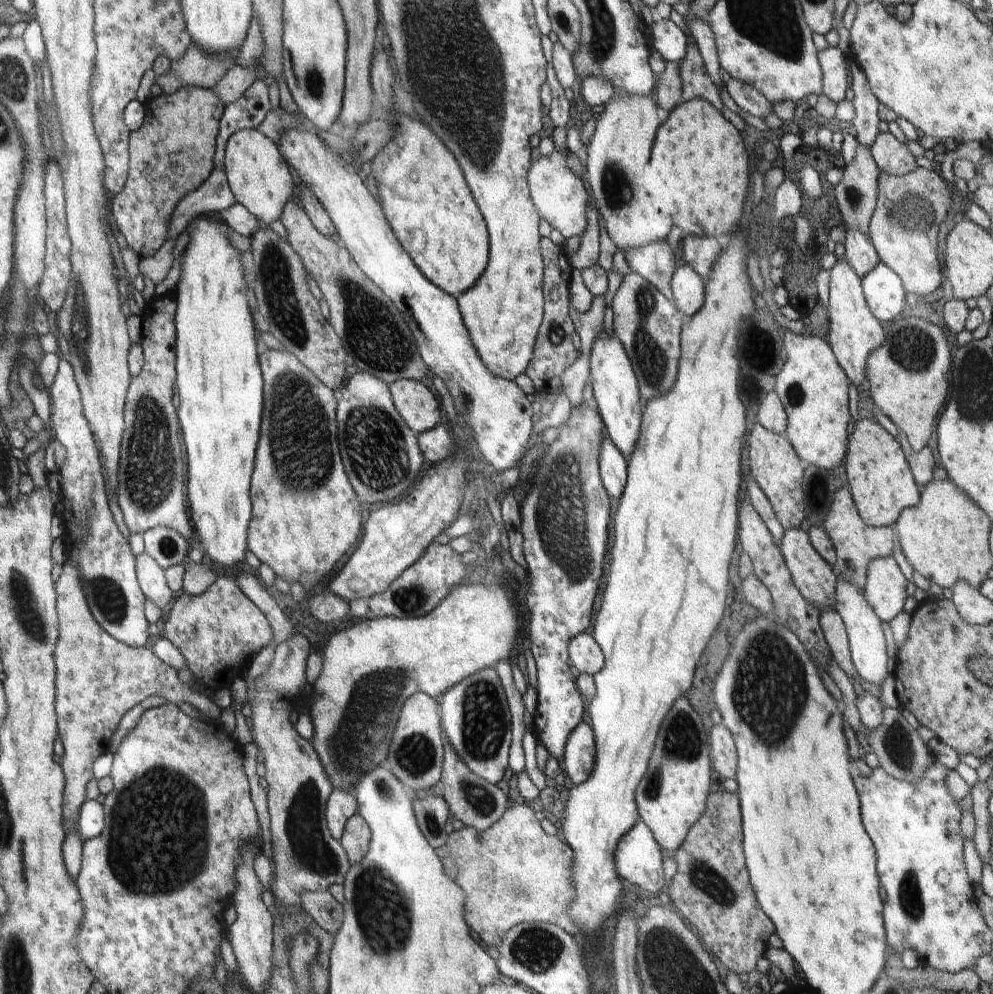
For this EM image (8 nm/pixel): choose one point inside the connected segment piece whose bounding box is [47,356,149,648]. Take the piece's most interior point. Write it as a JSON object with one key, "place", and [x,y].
{"place":[106,566]}

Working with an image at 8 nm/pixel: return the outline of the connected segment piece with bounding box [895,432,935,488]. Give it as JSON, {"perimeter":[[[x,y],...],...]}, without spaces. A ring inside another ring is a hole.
{"perimeter":[[[901,432],[895,436],[895,440],[897,440],[897,444],[901,446],[901,450],[903,450],[903,454],[905,454],[905,460],[907,460],[907,464],[909,464],[909,470],[911,470],[911,474],[913,474],[915,484],[917,484],[919,488],[925,488],[929,482],[933,482],[931,470],[935,468],[935,464],[933,464],[931,450],[929,450],[929,448],[923,448],[921,452],[911,450],[911,446],[909,446],[909,442],[907,442],[907,436],[901,434]]]}

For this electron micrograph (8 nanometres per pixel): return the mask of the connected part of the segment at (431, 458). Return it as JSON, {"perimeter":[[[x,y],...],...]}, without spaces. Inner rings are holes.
{"perimeter":[[[435,426],[433,430],[419,434],[417,446],[419,446],[423,458],[431,464],[445,462],[445,458],[453,456],[453,452],[455,452],[453,438],[449,436],[449,432],[443,426]]]}

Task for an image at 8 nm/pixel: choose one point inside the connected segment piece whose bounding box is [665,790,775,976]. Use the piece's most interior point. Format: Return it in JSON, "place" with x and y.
{"place":[711,888]}

